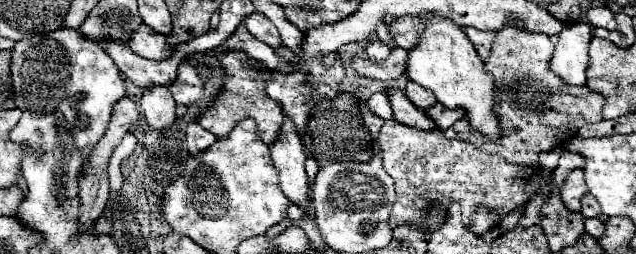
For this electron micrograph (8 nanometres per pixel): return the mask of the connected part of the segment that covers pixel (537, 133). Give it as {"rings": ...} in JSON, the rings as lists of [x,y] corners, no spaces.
{"rings":[[[503,27],[497,31],[497,41],[493,43],[491,57],[485,61],[485,71],[495,79],[493,113],[499,119],[501,137],[491,143],[479,129],[469,125],[467,117],[451,125],[445,131],[445,137],[469,141],[487,153],[499,153],[513,165],[535,167],[539,165],[539,153],[563,147],[563,143],[573,139],[583,125],[601,121],[605,97],[591,91],[587,85],[569,85],[557,77],[549,69],[553,49],[555,47],[547,35],[525,35],[525,31],[517,31],[515,27]]]}

